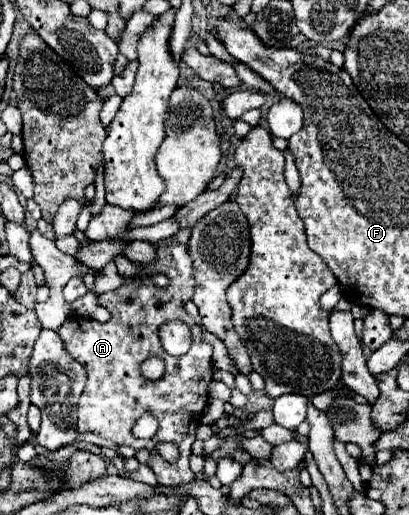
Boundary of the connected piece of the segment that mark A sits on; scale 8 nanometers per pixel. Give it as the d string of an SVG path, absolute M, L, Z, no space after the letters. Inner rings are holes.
M159 241L155 243L155 247L159 261L155 265L147 265L147 271L161 271L169 275L169 289L157 289L147 279L127 279L127 283L117 291L99 295L99 303L107 307L111 313L111 319L107 323L73 315L59 327L59 335L71 357L77 359L87 371L87 385L77 405L79 433L95 433L117 445L149 449L151 459L147 465L155 471L157 481L175 487L191 483L195 479L195 473L189 469L189 455L191 445L195 441L195 429L199 425L201 411L209 397L207 387L211 383L213 365L211 347L201 341L201 329L197 327L193 317L187 315L187 311L183 309L183 303L193 297L193 267L187 247L169 241ZM173 319L189 323L193 335L191 349L179 357L169 355L159 339L161 325ZM151 355L165 361L165 375L157 381L143 379L139 371L139 365ZM141 415L153 415L159 421L159 429L151 439L137 439L133 435L133 425ZM159 441L177 443L181 455L175 463L167 463L155 451L155 445Z

